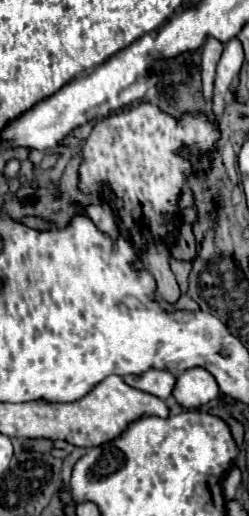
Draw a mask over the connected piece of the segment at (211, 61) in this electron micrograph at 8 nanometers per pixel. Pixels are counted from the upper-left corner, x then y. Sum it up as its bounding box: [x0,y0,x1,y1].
[201,36,224,101]

